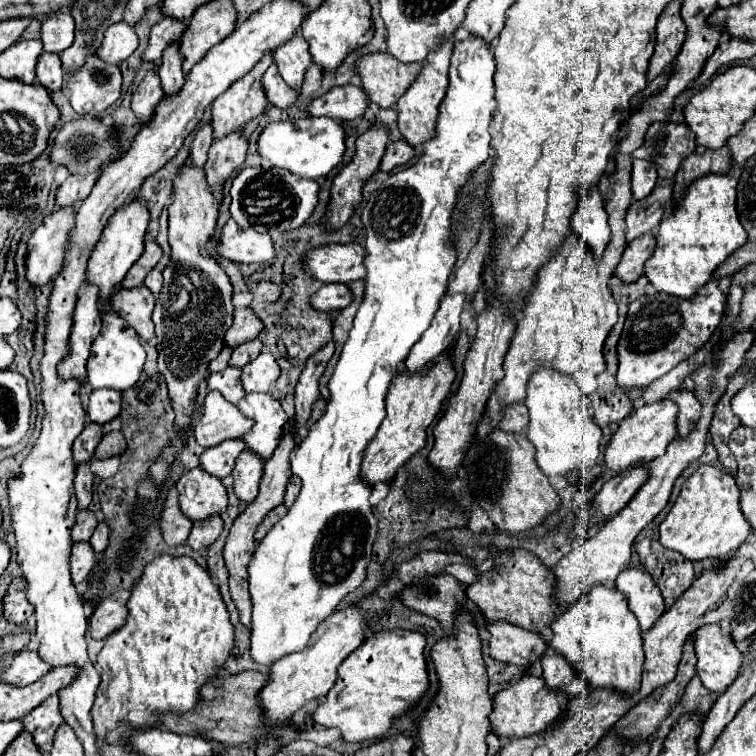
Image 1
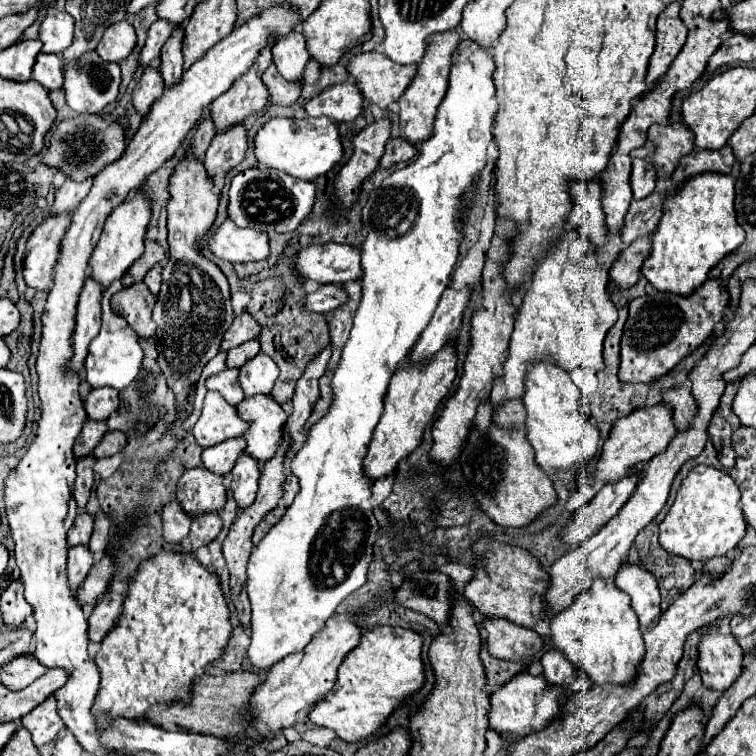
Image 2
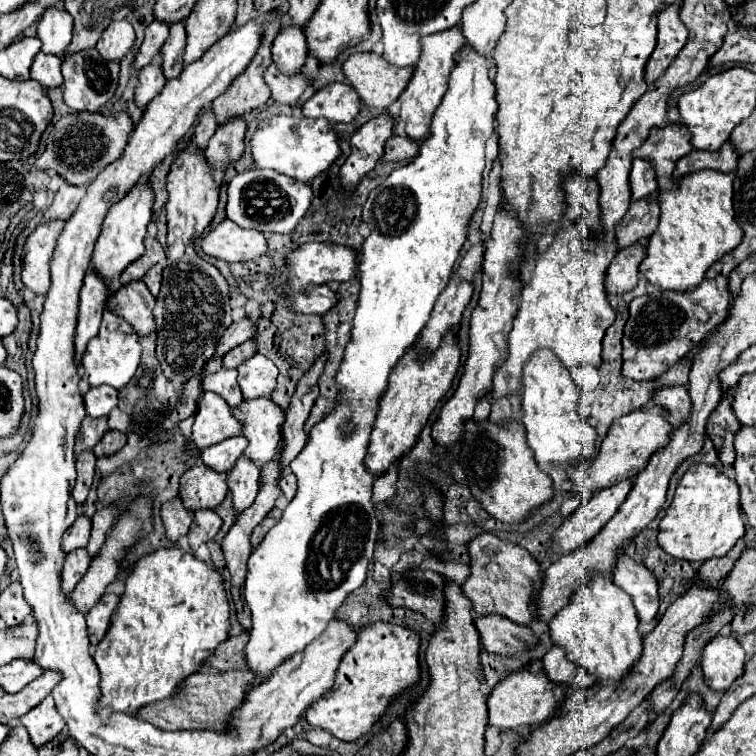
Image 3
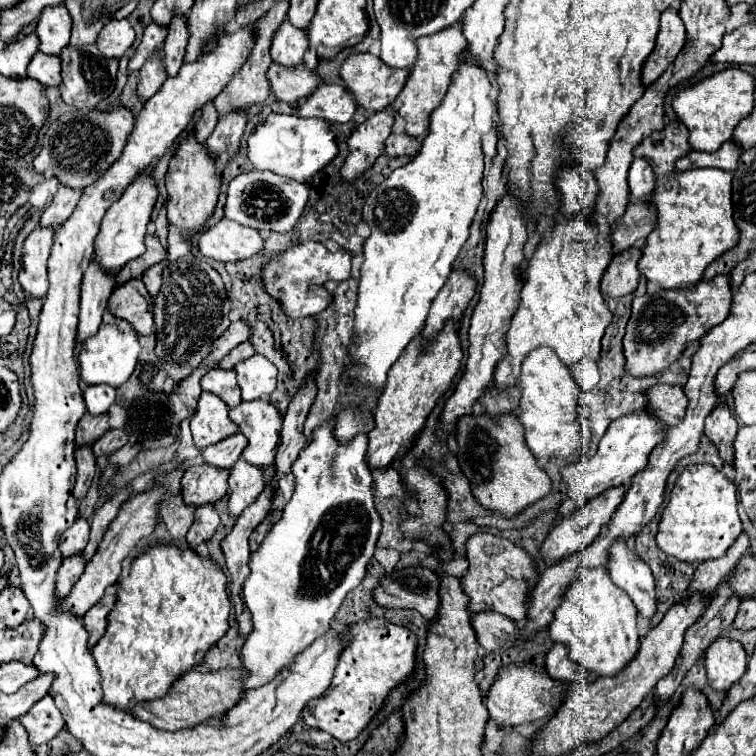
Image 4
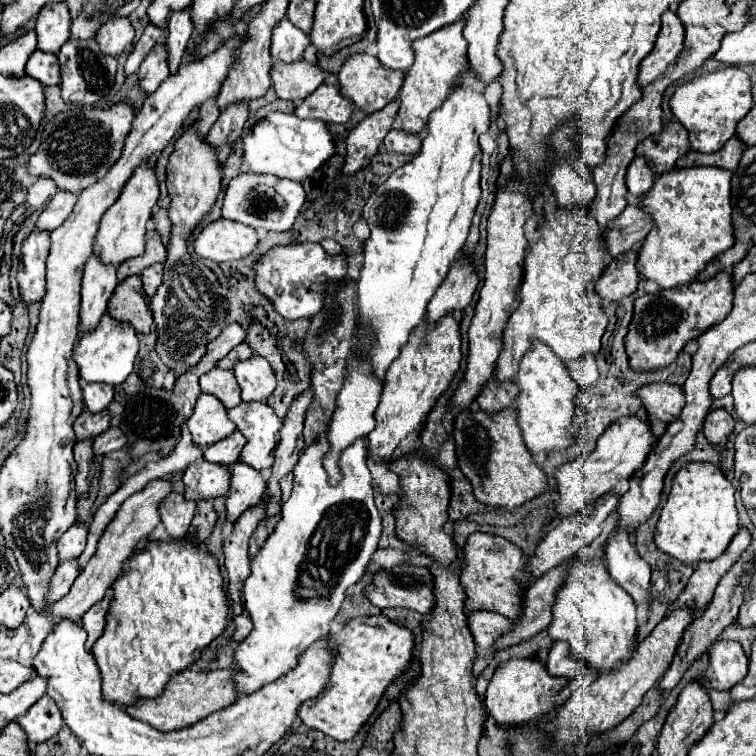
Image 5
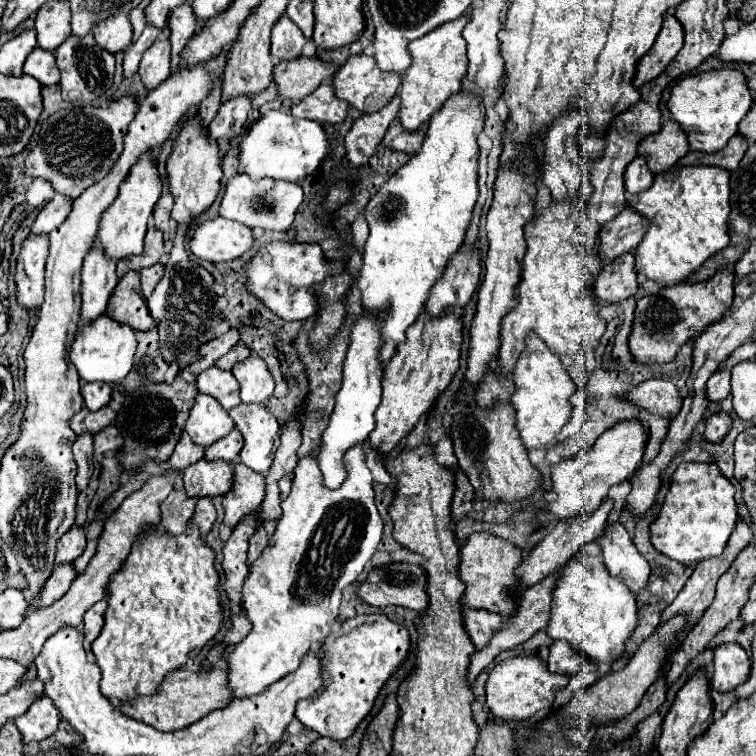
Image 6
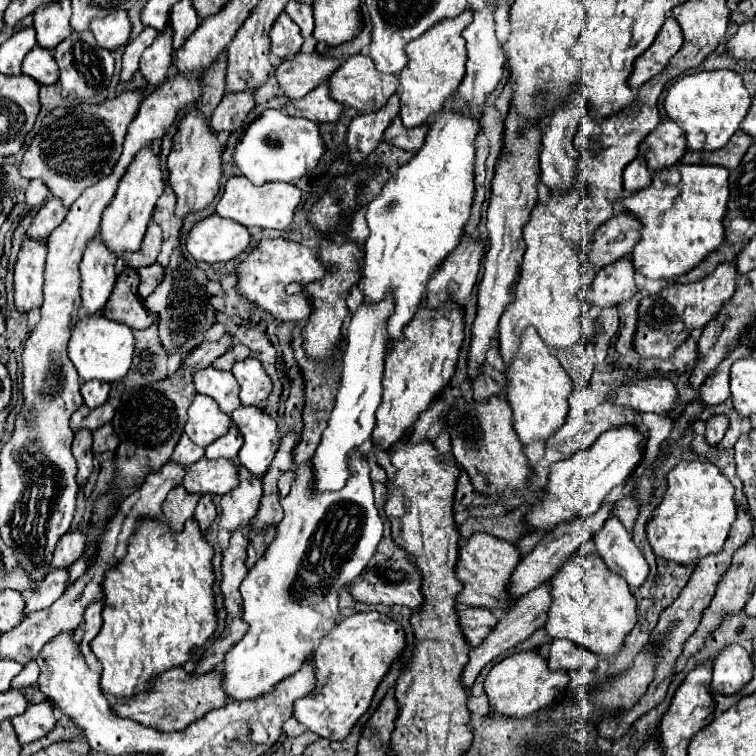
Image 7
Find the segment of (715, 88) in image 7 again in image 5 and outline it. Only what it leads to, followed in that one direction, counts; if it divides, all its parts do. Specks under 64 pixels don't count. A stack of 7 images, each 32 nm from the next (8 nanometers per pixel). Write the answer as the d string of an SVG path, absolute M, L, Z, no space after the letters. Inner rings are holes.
M724 68L712 74L704 74L676 88L670 108L680 124L686 126L690 134L690 146L698 152L718 152L726 140L736 132L736 124L750 112L752 100L752 80L740 68Z

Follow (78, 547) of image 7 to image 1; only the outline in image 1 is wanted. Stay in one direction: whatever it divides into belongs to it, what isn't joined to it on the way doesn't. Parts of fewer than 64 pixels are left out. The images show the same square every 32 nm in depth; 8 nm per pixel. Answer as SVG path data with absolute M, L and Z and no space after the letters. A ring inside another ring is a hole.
M82 510L82 512L78 512L78 516L76 516L76 526L74 526L74 532L72 532L74 542L90 540L92 532L96 530L96 526L98 526L98 518L96 518L96 514L94 514L92 510Z

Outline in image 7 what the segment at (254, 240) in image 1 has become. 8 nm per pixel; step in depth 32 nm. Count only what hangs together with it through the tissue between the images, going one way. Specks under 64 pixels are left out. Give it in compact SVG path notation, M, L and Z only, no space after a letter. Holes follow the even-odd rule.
M218 214L198 222L186 238L188 254L192 254L196 260L204 260L210 264L232 260L240 256L248 246L248 228Z

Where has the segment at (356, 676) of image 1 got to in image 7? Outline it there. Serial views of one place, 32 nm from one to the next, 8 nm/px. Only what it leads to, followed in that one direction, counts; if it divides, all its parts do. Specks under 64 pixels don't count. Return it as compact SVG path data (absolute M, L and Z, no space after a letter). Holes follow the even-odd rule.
M360 612L332 628L314 652L318 688L294 704L294 718L328 740L344 740L368 712L376 688L406 648L406 632L380 612Z

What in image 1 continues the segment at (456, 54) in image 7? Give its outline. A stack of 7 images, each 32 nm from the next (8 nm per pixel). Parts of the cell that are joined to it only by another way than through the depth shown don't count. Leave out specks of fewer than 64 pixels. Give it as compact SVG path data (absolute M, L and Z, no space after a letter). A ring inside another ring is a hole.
M446 40L446 44L442 44L442 48L438 52L430 52L422 72L418 74L414 84L406 90L406 94L398 100L398 128L404 136L404 140L414 148L436 136L438 106L448 88L448 68L450 68L452 48L454 48L454 40Z

